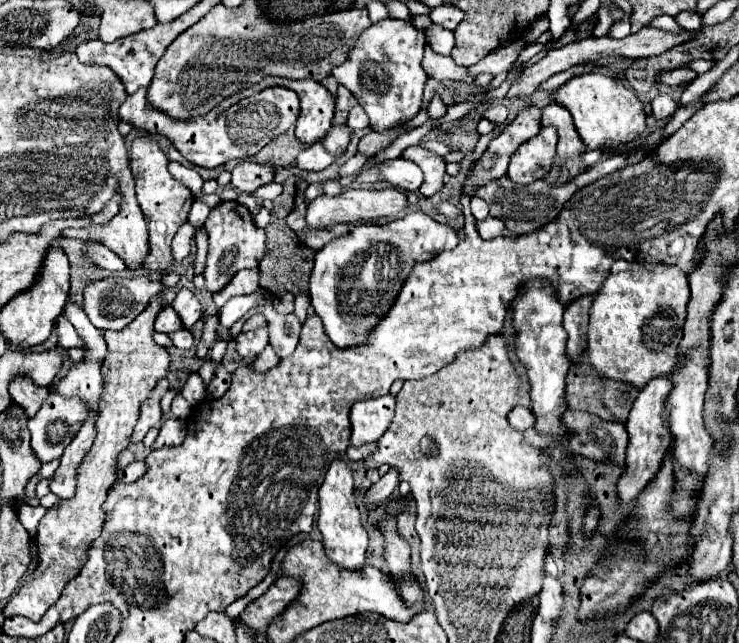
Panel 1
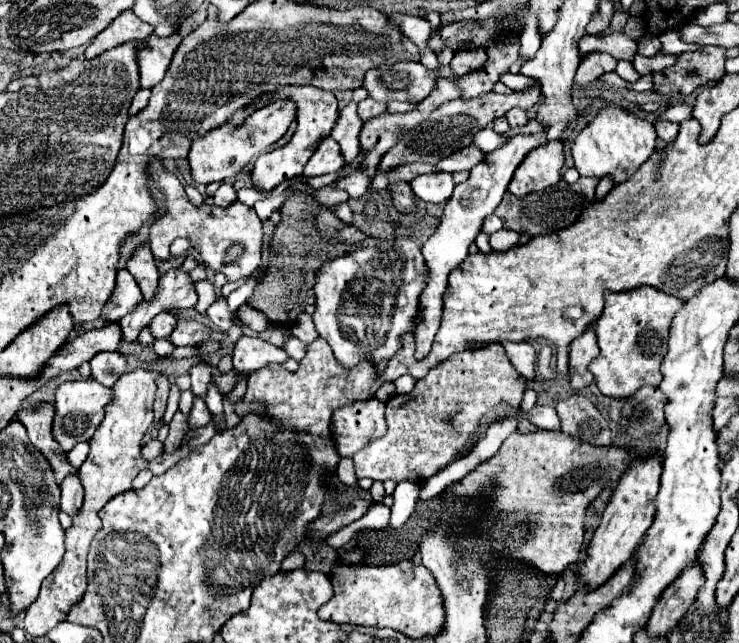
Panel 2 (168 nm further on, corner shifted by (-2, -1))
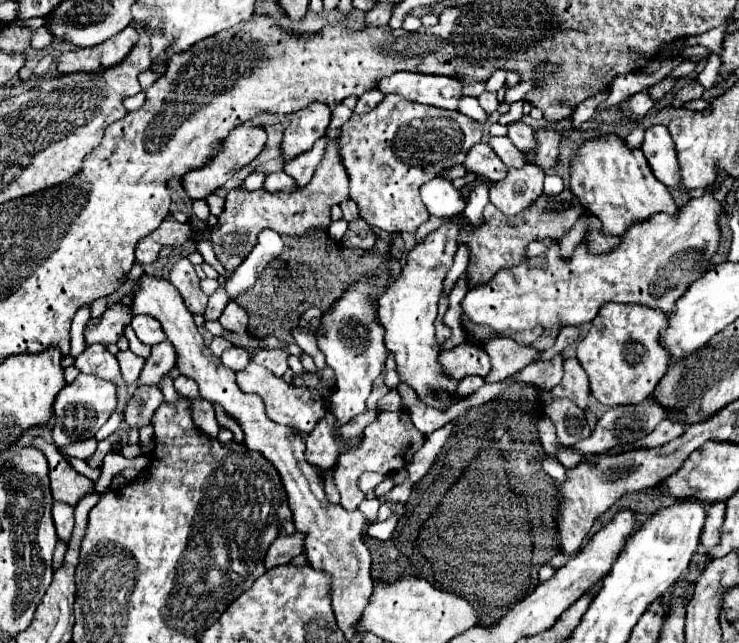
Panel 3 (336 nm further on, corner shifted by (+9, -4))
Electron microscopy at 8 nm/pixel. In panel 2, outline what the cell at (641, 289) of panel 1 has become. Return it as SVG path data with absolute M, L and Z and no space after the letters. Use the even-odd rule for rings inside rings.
M654 287L606 293L602 317L594 325L600 355L590 363L590 371L594 373L602 395L612 399L628 399L644 385L660 385L660 365L668 349L668 327L682 305L682 299L664 295Z

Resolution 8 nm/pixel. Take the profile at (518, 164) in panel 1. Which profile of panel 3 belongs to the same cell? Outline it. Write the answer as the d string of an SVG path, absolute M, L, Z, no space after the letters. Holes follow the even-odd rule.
M525 164L523 168L511 168L503 180L491 186L489 200L507 216L519 214L543 192L543 178L541 166Z

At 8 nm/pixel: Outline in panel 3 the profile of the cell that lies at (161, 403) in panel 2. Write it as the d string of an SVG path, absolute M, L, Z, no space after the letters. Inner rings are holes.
M137 386L125 408L125 422L131 426L147 426L161 402L163 402L163 394L159 388Z

